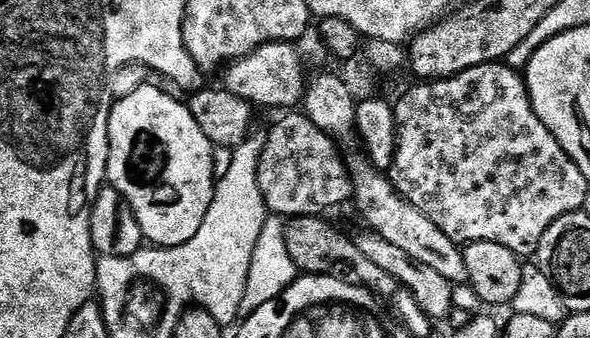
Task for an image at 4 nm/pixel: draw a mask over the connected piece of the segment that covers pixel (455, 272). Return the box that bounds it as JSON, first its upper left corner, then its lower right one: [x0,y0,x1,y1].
[345,153,468,284]

